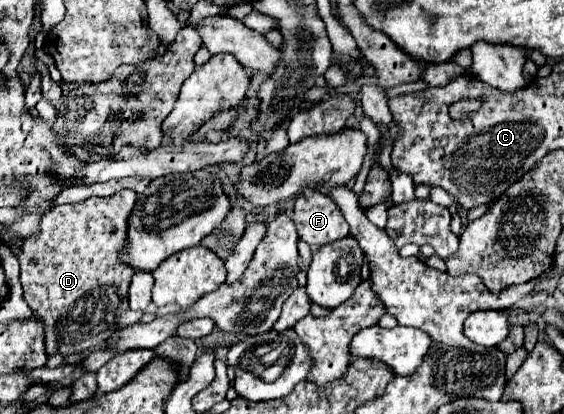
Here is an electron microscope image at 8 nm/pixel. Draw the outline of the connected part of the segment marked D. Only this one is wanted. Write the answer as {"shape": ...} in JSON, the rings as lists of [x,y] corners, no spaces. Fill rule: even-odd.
{"shape":[[[120,190],[110,198],[90,196],[76,204],[54,206],[42,216],[40,234],[24,240],[16,252],[24,300],[44,324],[48,356],[96,350],[116,332],[118,316],[128,310],[128,288],[134,276],[130,266],[120,264],[126,220],[134,202],[134,190]]]}

